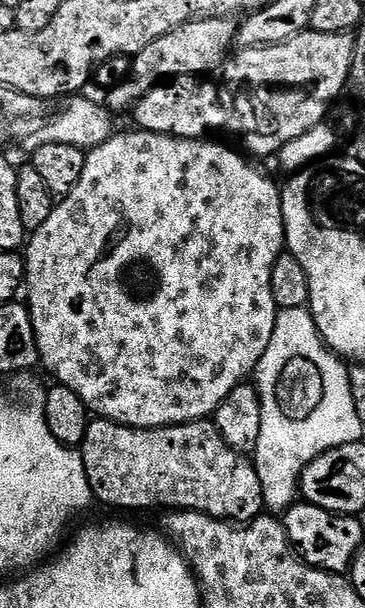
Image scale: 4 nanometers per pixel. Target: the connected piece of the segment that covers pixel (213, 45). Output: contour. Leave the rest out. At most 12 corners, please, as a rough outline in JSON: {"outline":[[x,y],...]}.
{"outline":[[226,18],[189,20],[133,56],[107,94],[111,113],[133,109],[163,82],[205,77],[227,59]]}

